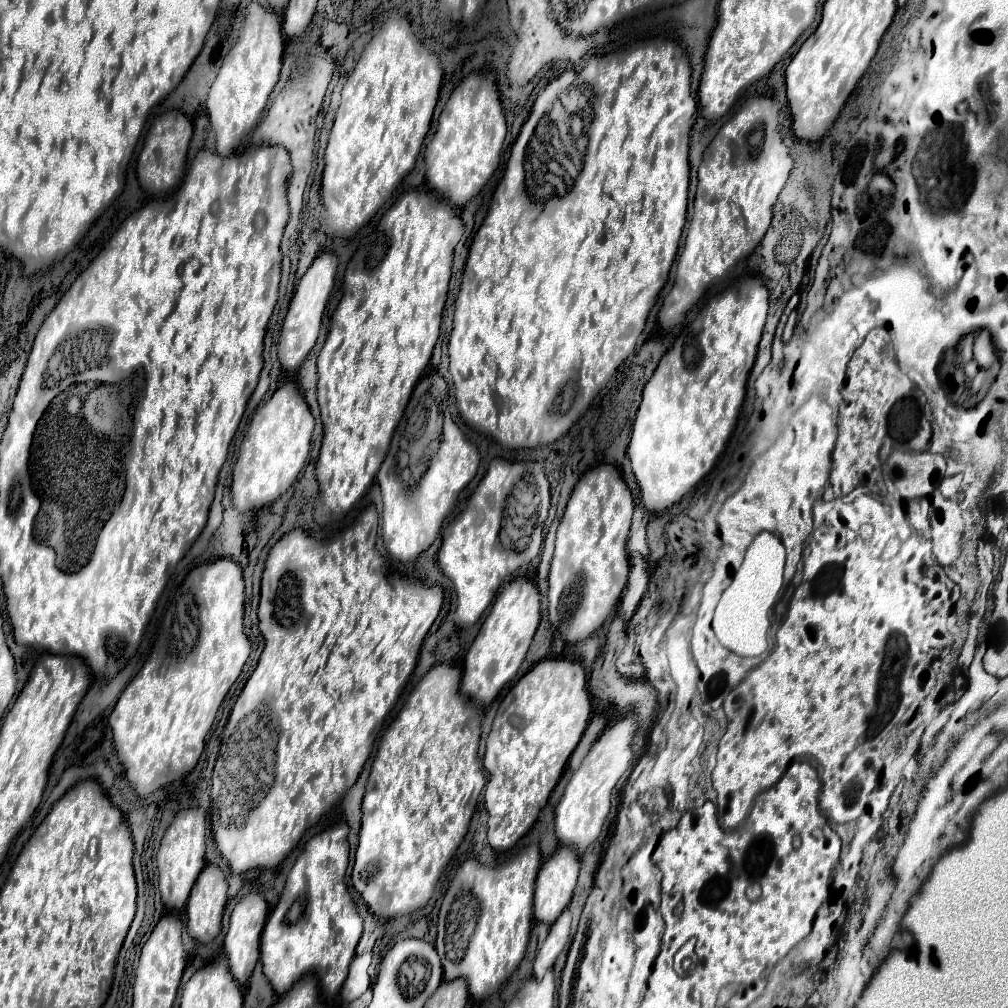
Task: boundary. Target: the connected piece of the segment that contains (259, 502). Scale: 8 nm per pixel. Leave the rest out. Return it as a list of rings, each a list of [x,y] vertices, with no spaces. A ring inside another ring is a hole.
[[[293,382],[283,384],[271,400],[267,400],[255,414],[249,424],[249,430],[241,442],[239,458],[233,468],[233,506],[239,512],[249,512],[255,508],[263,508],[275,502],[281,494],[285,494],[299,472],[305,468],[309,450],[311,450],[311,434],[313,434],[313,416],[305,398]]]

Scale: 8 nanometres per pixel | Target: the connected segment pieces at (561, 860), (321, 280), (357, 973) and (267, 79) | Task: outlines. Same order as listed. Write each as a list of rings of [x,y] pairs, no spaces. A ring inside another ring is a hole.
[[[561,848],[541,866],[535,880],[533,916],[537,922],[553,924],[571,902],[579,876],[579,858],[573,848]]]
[[[323,252],[315,258],[311,268],[305,272],[305,276],[299,280],[295,296],[289,304],[287,316],[283,320],[283,330],[279,338],[279,362],[285,372],[297,372],[311,348],[315,346],[321,330],[323,312],[329,300],[329,294],[335,284],[335,272],[337,272],[337,256],[333,252]]]
[[[361,954],[361,956],[353,958],[353,962],[349,966],[349,976],[341,988],[343,1002],[357,1000],[371,986],[371,978],[367,974],[369,964],[371,964],[371,954]]]
[[[251,4],[239,40],[225,56],[225,62],[209,90],[207,112],[217,138],[217,152],[223,158],[231,156],[235,144],[241,142],[257,126],[261,112],[267,106],[269,94],[279,80],[285,46],[285,38],[281,34],[281,20],[281,14],[265,10],[259,4]]]

